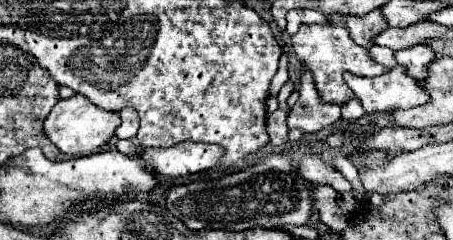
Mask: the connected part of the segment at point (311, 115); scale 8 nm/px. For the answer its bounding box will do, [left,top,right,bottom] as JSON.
[287,64,341,132]

